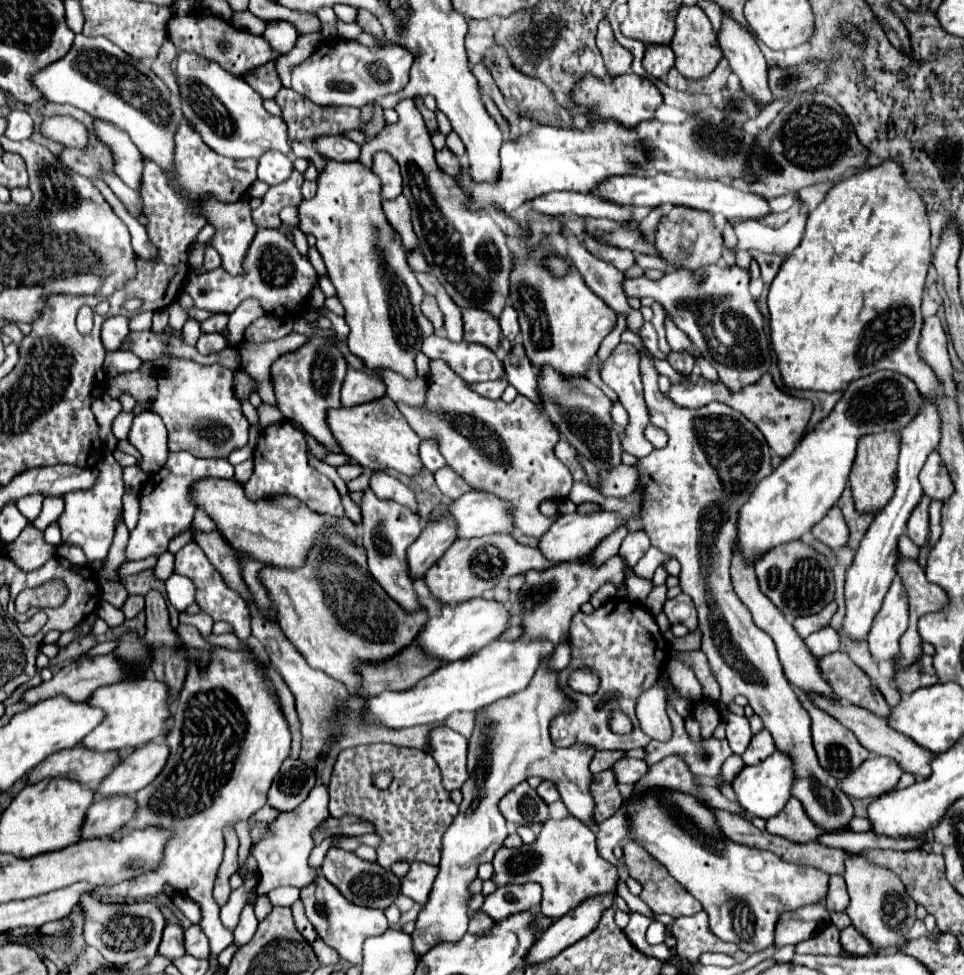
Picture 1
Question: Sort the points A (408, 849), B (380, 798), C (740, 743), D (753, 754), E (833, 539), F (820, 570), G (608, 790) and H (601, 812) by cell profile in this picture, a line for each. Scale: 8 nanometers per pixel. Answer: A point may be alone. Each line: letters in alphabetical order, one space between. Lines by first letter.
A B
C
D
E
F
G H

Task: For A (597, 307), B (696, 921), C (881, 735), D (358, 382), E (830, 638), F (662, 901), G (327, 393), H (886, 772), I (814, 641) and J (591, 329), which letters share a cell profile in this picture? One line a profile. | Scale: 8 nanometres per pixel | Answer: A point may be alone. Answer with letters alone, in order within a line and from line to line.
A J
B
C
D
E I
F
G
H

